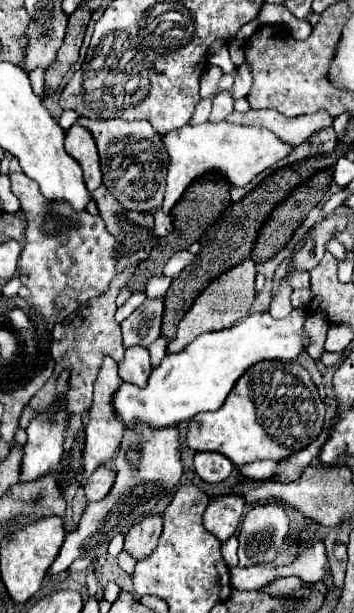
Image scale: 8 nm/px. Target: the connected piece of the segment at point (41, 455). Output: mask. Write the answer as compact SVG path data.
M60 406L56 410L54 422L44 422L44 418L36 418L28 426L28 442L24 446L22 458L22 482L36 480L56 468L62 460L64 452L64 436L66 436L66 414Z

